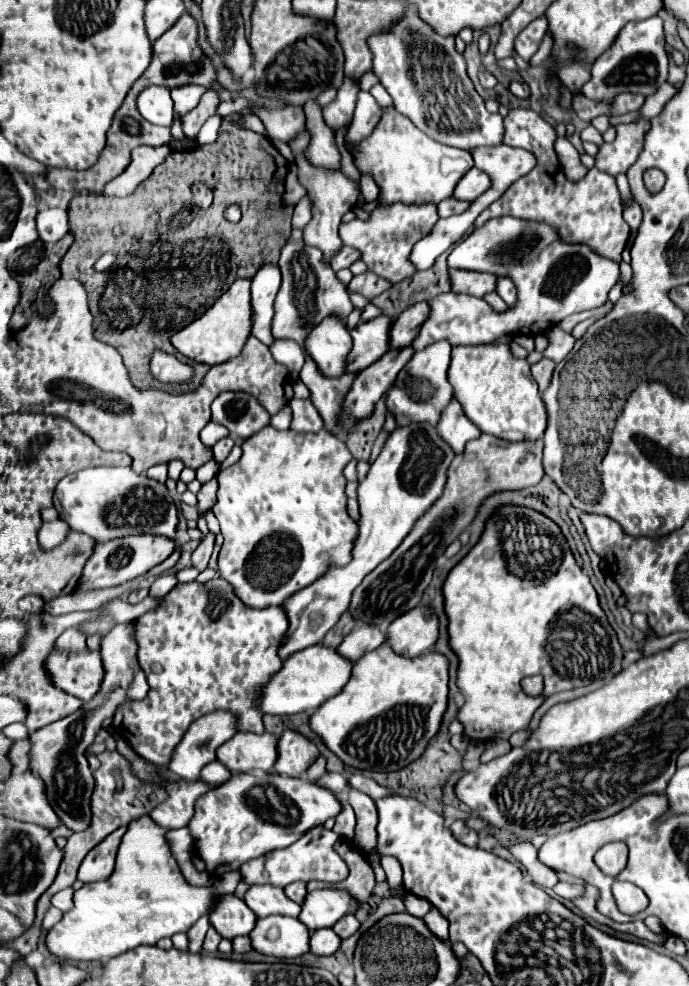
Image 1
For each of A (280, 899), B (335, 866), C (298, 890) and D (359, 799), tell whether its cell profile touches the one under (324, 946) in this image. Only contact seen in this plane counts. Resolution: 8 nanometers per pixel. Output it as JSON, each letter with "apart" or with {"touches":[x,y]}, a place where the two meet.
{"A":"apart","B":"apart","C":"apart","D":"apart"}

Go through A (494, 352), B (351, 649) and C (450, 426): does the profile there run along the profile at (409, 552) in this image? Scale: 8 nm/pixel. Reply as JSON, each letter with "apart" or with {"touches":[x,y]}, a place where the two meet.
{"A":{"touches":[511,441]},"B":{"touches":[371,626]},"C":{"touches":[467,441]}}

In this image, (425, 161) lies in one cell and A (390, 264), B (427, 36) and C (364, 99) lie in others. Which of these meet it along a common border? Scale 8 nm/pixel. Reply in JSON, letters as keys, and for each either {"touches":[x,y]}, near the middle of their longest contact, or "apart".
{"A":{"touches":[408,204]},"B":{"touches":[426,133]},"C":{"touches":[372,129]}}

